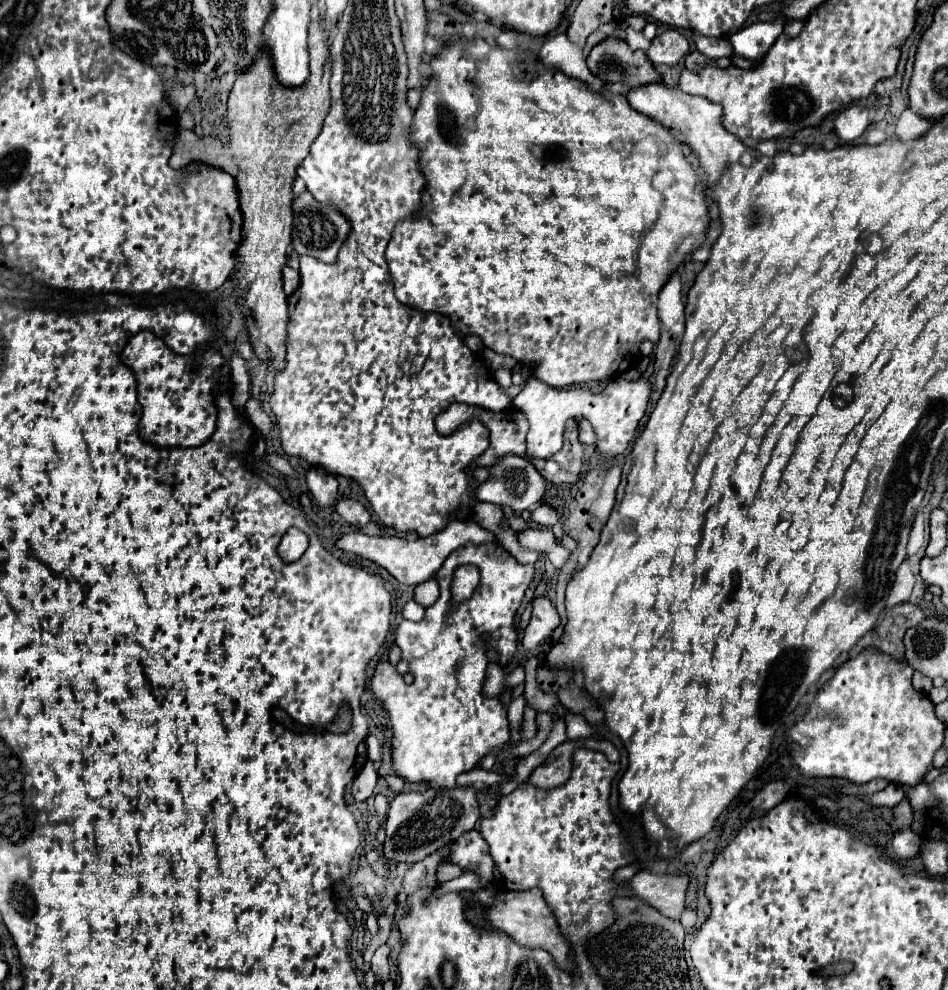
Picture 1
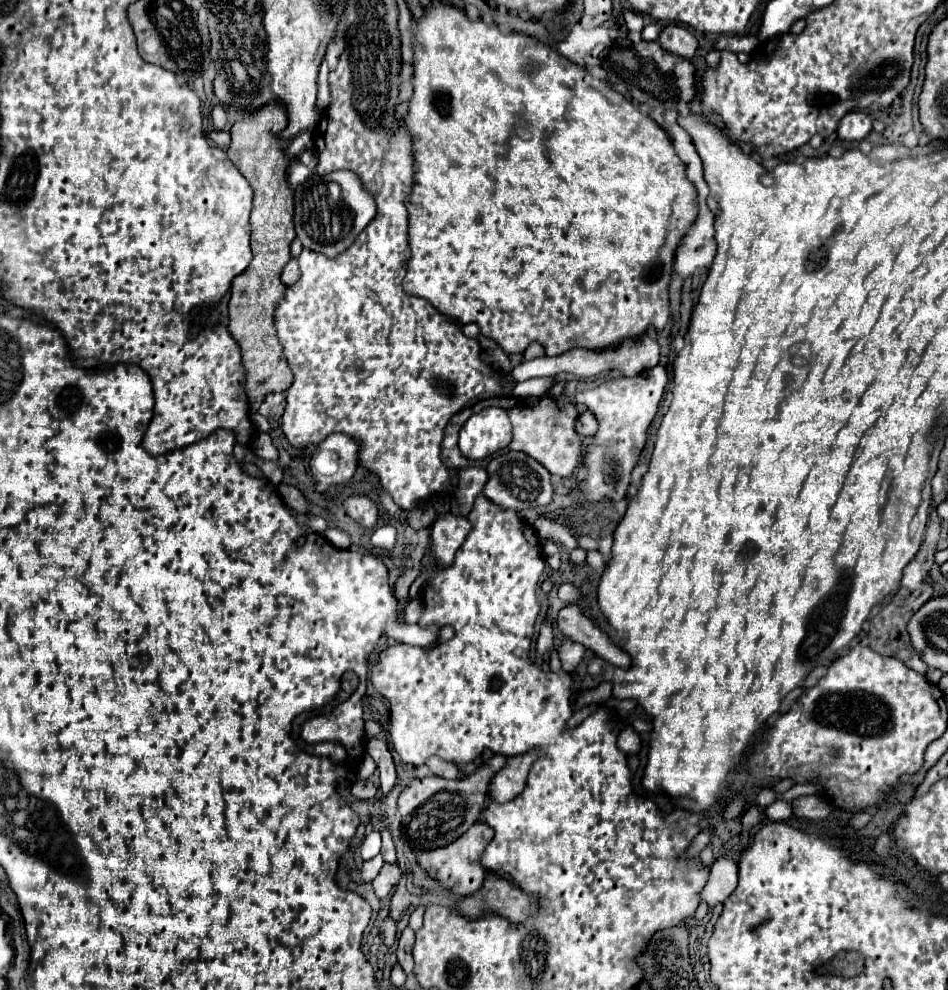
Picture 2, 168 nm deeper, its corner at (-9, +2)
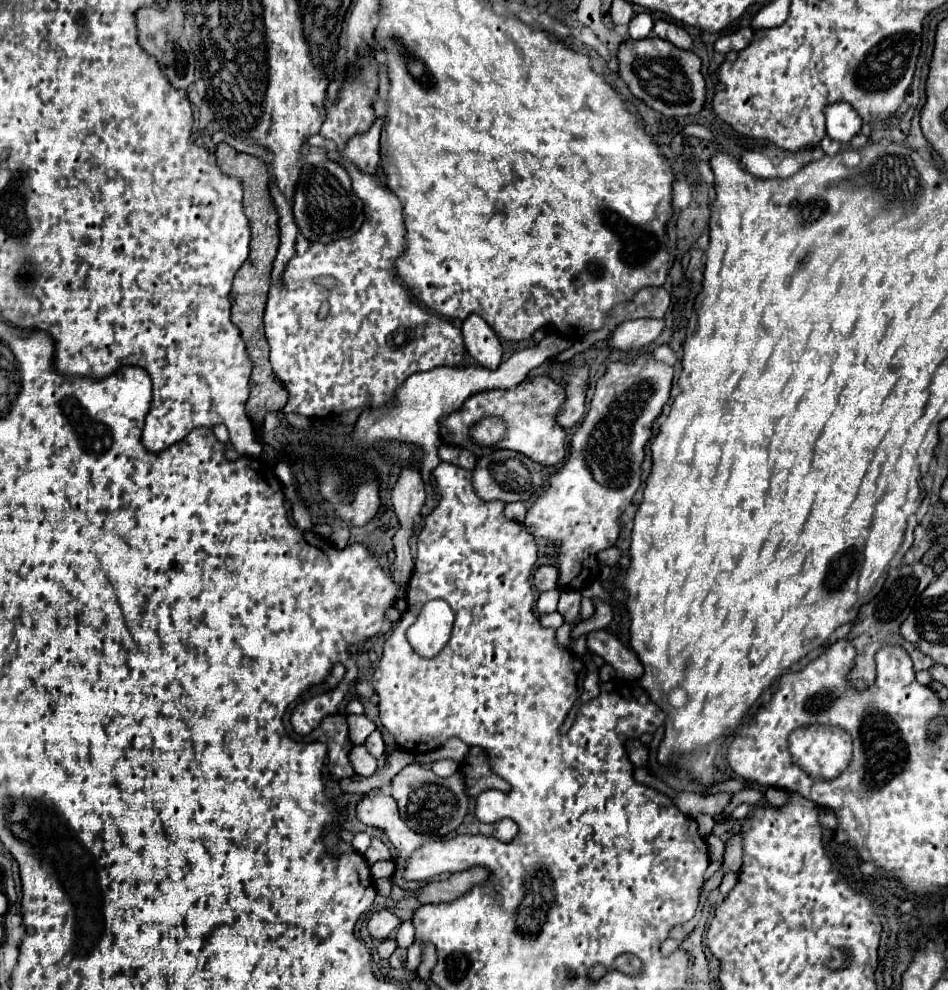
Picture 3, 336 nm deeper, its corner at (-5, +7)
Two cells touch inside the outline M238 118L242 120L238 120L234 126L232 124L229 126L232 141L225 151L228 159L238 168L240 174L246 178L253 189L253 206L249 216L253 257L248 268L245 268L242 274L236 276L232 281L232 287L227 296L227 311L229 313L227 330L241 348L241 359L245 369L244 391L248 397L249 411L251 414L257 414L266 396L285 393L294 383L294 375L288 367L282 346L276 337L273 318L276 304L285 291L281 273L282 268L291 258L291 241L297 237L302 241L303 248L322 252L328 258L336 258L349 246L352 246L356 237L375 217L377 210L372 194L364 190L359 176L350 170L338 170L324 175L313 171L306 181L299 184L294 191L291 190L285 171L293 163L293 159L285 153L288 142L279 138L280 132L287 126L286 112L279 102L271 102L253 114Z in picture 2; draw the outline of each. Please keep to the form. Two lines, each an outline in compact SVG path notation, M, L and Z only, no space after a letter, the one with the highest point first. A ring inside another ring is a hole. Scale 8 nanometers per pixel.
M271 102L253 114L238 118L242 120L229 126L232 141L225 151L253 189L253 206L249 216L253 257L248 268L232 281L227 296L227 330L241 348L245 369L244 391L248 397L249 411L257 414L266 396L285 393L294 383L294 375L276 337L273 318L276 304L285 291L281 279L282 268L290 261L290 243L296 237L293 191L288 186L285 172L293 159L285 153L288 142L279 138L280 132L287 126L286 112L279 102Z
M338 170L324 175L313 171L293 191L293 203L295 233L302 241L303 248L322 252L332 259L352 246L377 211L372 194L364 190L359 176L350 170Z

